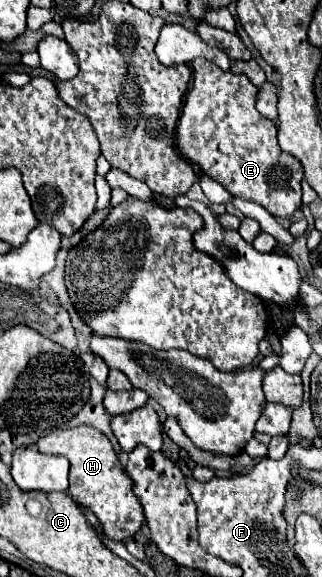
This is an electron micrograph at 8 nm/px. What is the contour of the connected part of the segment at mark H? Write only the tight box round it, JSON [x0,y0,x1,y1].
[37,425,147,541]

